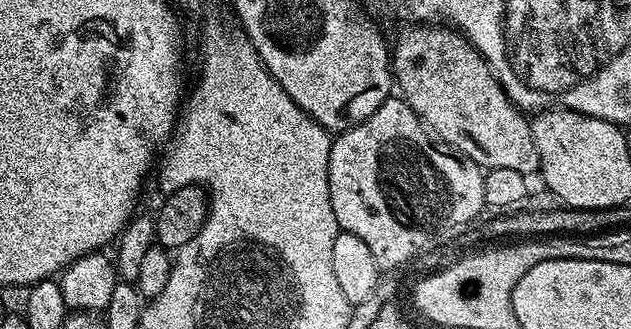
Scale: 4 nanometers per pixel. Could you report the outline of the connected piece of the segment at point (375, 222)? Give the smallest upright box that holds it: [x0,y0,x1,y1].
[329,97,486,272]

